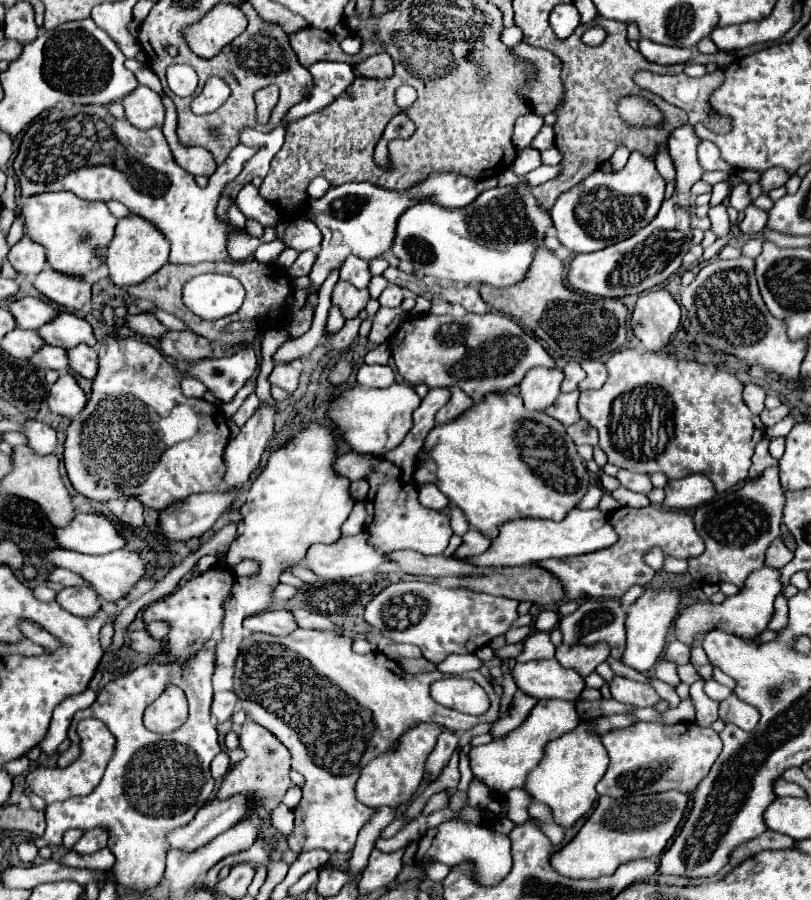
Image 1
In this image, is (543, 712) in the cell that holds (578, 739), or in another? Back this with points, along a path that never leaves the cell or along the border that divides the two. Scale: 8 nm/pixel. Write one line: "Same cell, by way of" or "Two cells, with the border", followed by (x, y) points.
Two cells, with the border (523, 788), (529, 772), (532, 772), (544, 758), (546, 745), (550, 741), (573, 731), (581, 721)

